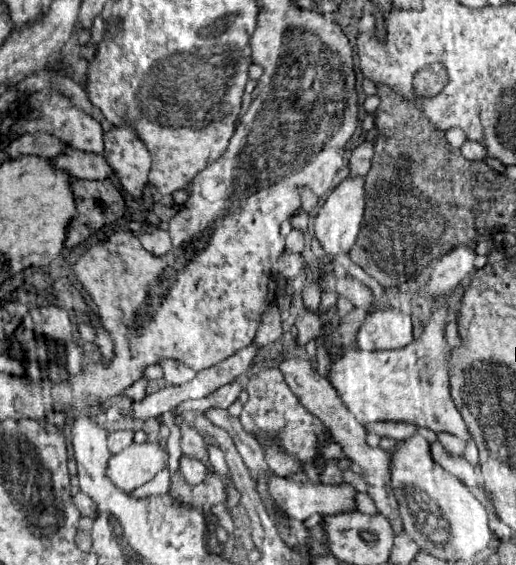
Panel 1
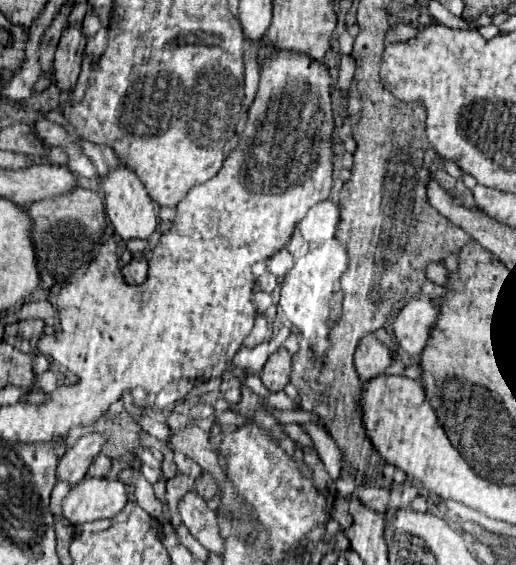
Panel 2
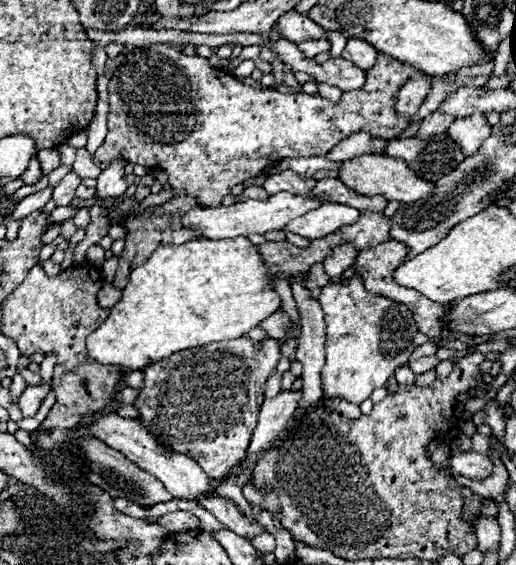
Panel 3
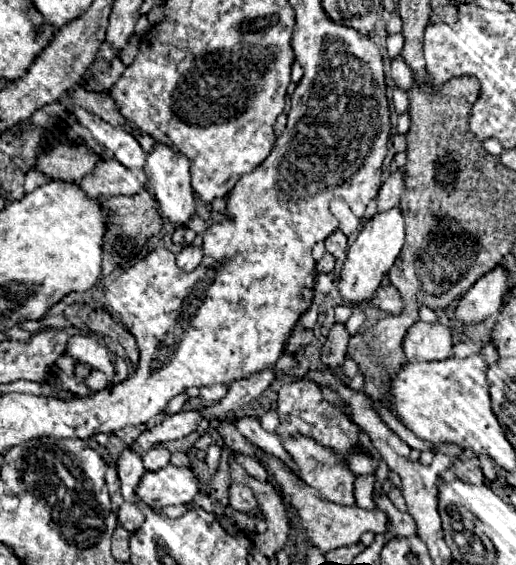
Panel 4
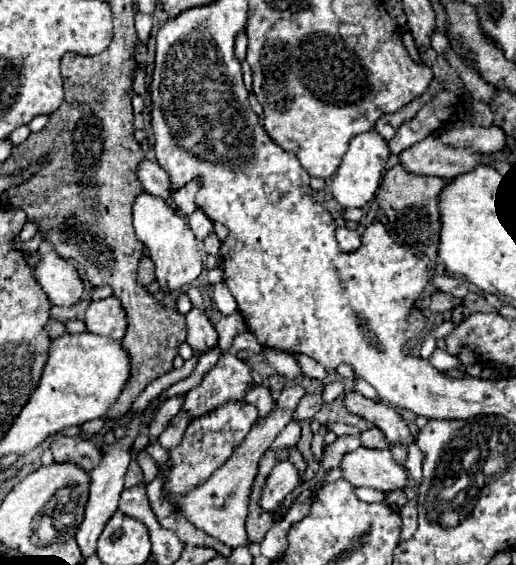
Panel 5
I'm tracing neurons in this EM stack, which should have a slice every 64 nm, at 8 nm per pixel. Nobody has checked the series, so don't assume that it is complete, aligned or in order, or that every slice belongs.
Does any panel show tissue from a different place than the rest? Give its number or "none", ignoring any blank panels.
3

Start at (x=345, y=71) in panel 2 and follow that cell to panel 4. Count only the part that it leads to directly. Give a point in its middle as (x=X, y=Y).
(x=396, y=42)

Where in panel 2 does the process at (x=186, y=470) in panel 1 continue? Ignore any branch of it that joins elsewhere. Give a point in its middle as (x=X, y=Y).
(x=200, y=521)

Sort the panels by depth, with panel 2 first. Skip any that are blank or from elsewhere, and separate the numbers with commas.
2, 5, 4, 1

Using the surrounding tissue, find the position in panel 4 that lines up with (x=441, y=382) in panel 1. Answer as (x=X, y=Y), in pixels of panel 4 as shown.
(x=485, y=401)

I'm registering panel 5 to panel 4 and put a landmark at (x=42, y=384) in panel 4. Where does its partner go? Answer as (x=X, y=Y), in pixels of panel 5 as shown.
(x=489, y=365)

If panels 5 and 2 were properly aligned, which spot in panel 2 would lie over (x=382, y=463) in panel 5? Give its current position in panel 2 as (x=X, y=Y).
(x=92, y=491)

